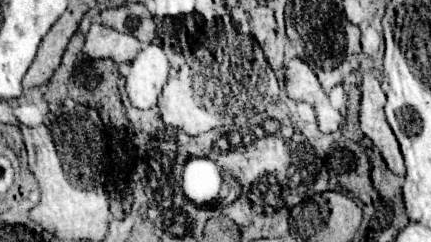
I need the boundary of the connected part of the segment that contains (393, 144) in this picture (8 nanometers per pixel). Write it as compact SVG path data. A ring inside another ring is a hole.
M370 72L364 74L364 82L360 84L360 94L362 94L362 104L360 104L360 128L362 128L362 132L380 150L388 168L394 174L404 176L406 168L404 168L398 140L396 140L396 136L394 136L390 124L386 122L386 116L384 116L386 94L380 88L380 82L376 80L374 74L370 74Z

